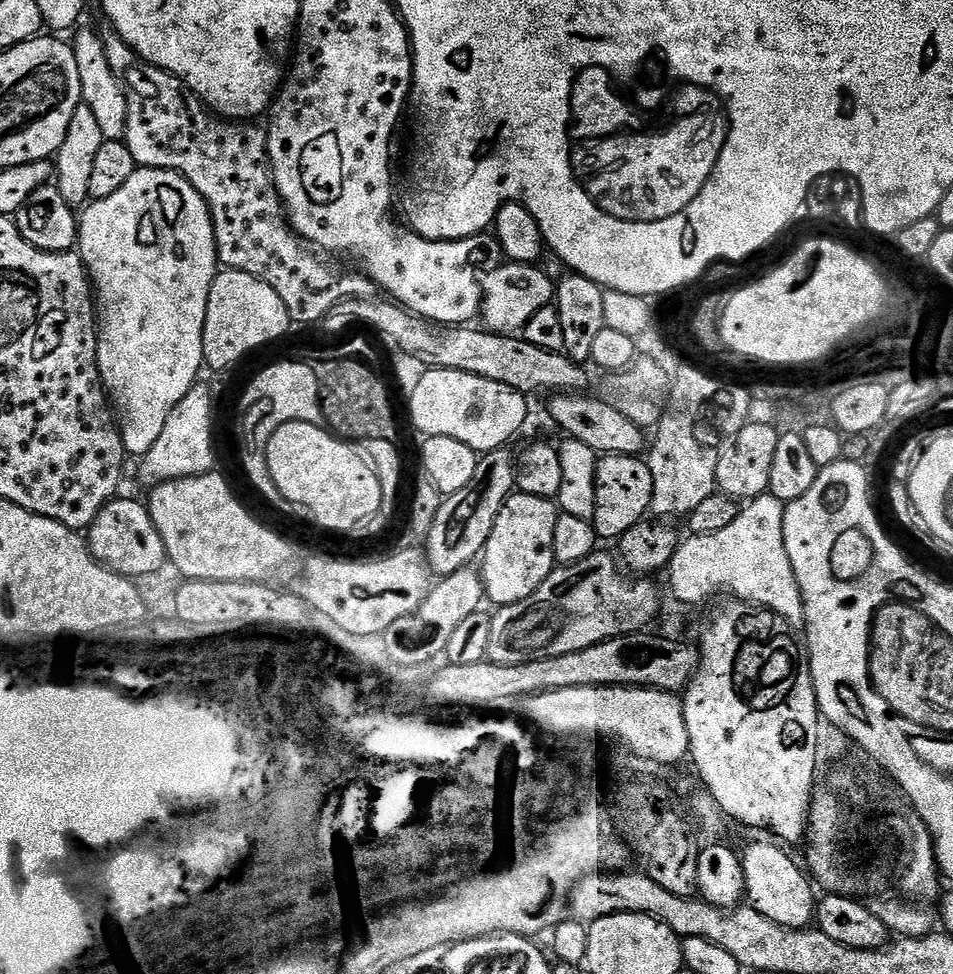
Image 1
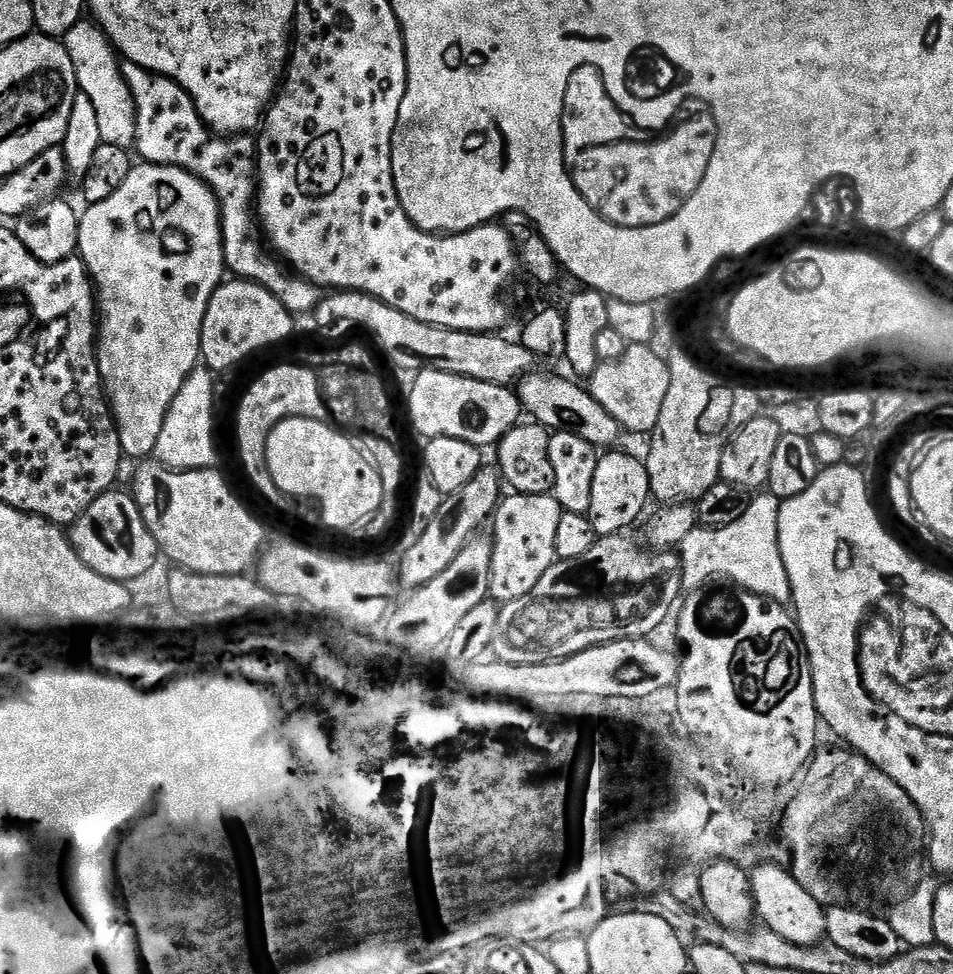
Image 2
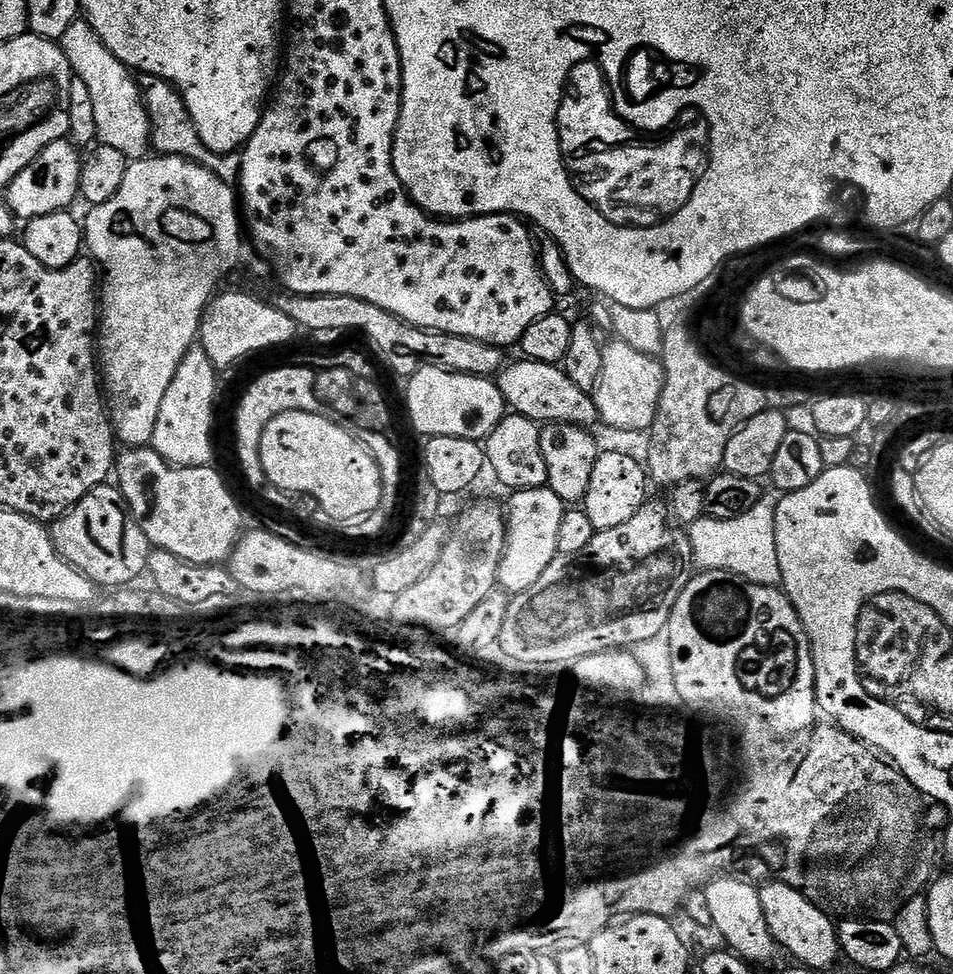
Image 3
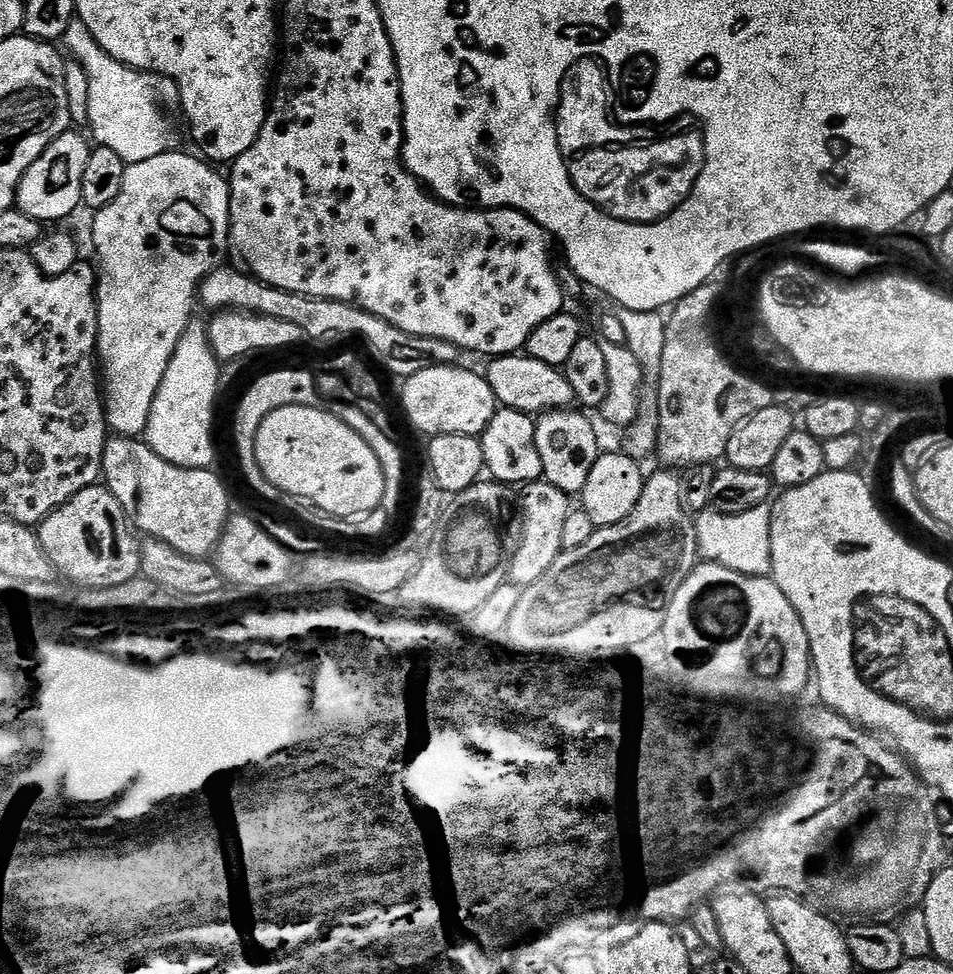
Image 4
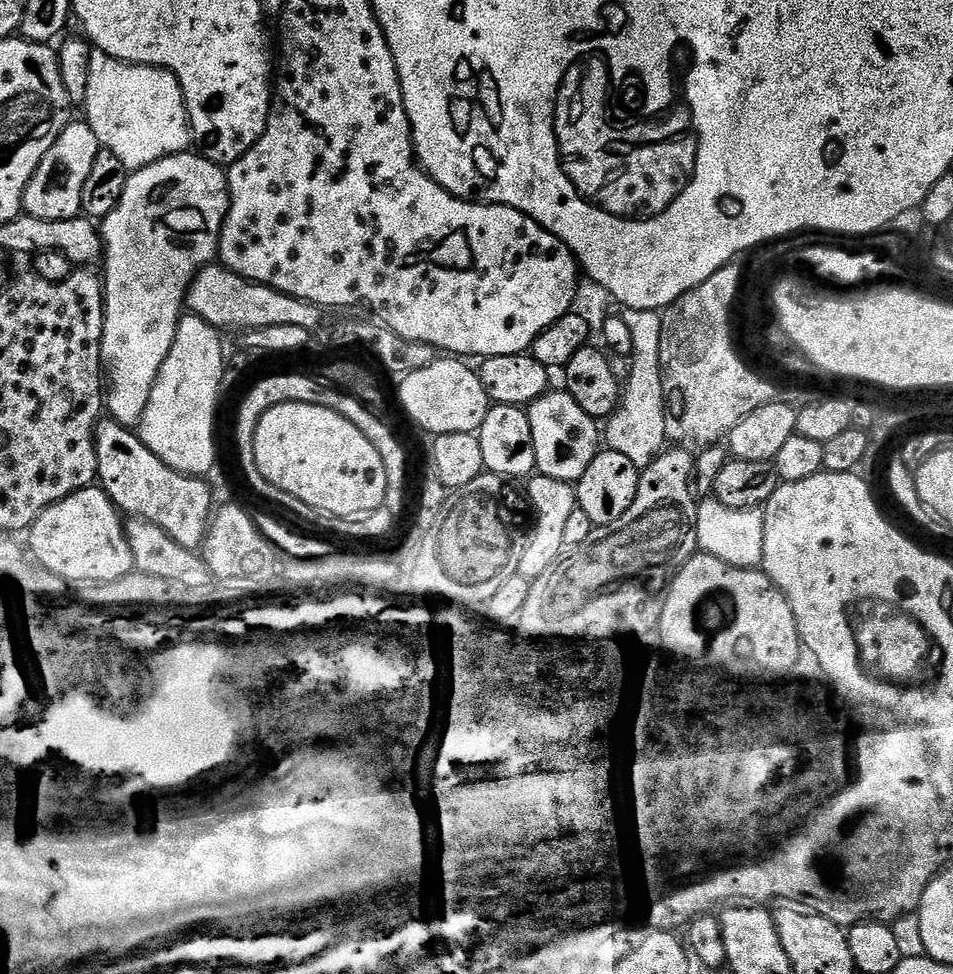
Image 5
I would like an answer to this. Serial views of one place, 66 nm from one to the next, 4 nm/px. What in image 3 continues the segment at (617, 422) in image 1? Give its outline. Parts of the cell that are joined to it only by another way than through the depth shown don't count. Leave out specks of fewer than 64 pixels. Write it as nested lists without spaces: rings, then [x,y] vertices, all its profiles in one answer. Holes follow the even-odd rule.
[[[519,358],[505,363],[498,373],[500,393],[504,395],[505,405],[515,415],[525,416],[539,422],[549,424],[577,424],[579,428],[591,429],[598,417],[596,404],[589,393],[578,390],[574,382],[565,374],[563,367],[546,362],[538,362],[527,358]]]

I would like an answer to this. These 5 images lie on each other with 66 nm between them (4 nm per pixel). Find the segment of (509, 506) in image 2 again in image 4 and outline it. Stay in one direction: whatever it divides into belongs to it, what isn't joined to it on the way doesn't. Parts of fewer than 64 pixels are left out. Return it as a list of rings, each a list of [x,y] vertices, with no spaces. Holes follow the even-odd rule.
[[[543,478],[535,484],[523,485],[522,492],[524,497],[521,495],[518,500],[522,513],[522,531],[519,533],[520,545],[516,553],[510,556],[510,580],[515,585],[527,586],[538,582],[538,578],[542,578],[542,574],[546,574],[546,570],[550,570],[561,552],[565,551],[562,546],[562,522],[566,522],[570,511],[570,496]]]

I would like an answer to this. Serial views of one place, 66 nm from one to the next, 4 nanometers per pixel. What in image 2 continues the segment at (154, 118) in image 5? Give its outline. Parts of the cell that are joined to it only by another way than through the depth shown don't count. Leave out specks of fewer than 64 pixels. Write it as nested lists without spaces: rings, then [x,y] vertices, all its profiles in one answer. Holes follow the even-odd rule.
[[[82,18],[62,38],[70,62],[74,62],[76,87],[90,98],[98,114],[98,127],[102,133],[102,144],[131,149],[136,143],[136,103],[128,89],[128,83],[120,74],[121,61],[104,29],[91,19]]]

